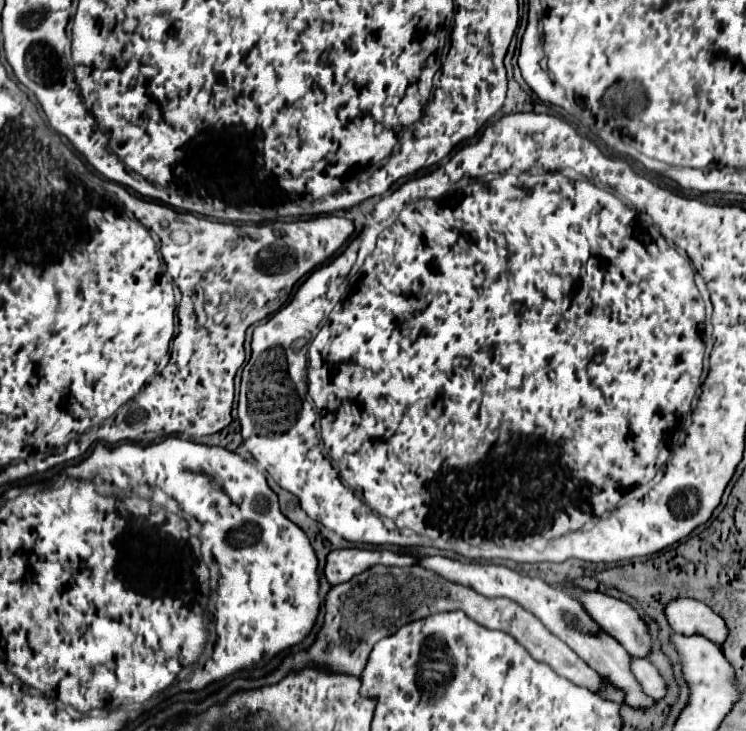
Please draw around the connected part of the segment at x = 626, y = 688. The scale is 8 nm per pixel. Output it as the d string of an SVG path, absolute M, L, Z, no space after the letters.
M427 556L419 560L419 566L423 568L433 568L435 572L441 572L447 580L457 580L457 584L471 586L483 596L489 598L511 598L515 602L521 602L521 606L533 614L537 614L539 620L555 634L559 636L579 658L583 658L599 676L605 676L611 686L621 690L625 694L623 704L635 708L635 710L649 710L657 706L657 700L647 696L639 684L639 680L631 672L631 660L633 656L613 638L609 636L583 608L579 600L573 600L573 596L565 594L563 590L557 590L555 586L545 584L541 578L531 578L523 576L515 570L509 570L505 566L495 566L495 564L467 564L459 560L451 560L445 556Z

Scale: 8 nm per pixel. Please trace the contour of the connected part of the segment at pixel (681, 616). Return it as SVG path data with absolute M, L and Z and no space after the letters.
M691 598L673 600L665 608L665 614L671 628L677 634L685 634L685 636L701 634L717 644L723 644L727 640L729 630L725 620L699 600L691 600Z

